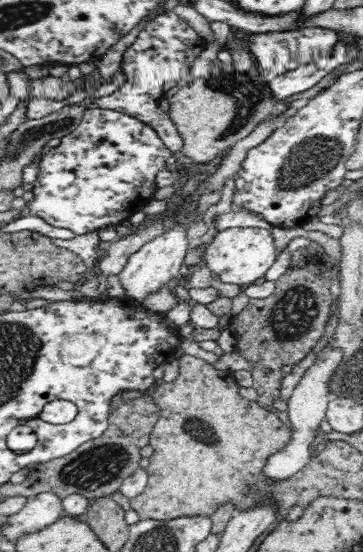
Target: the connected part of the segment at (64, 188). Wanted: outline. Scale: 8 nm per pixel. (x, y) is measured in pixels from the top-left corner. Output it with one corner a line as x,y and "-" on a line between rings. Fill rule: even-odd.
86,105
77,128
61,138
59,146
46,150
39,158
33,200
26,203
24,213
38,216
51,226
69,228
77,236
98,232
101,228
115,229
134,212
141,211
148,202
156,199
157,173
166,169
171,155
157,131
147,123
116,110

